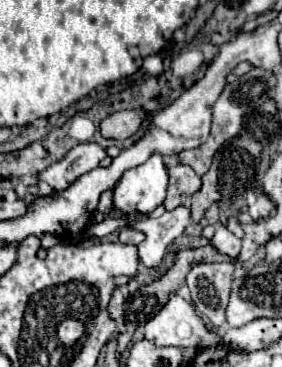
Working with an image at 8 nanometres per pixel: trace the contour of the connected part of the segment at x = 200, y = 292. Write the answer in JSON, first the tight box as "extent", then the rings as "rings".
{"extent":[187,263,233,325],"rings":[[[199,263],[187,275],[187,287],[197,309],[215,325],[225,323],[233,263]]]}

